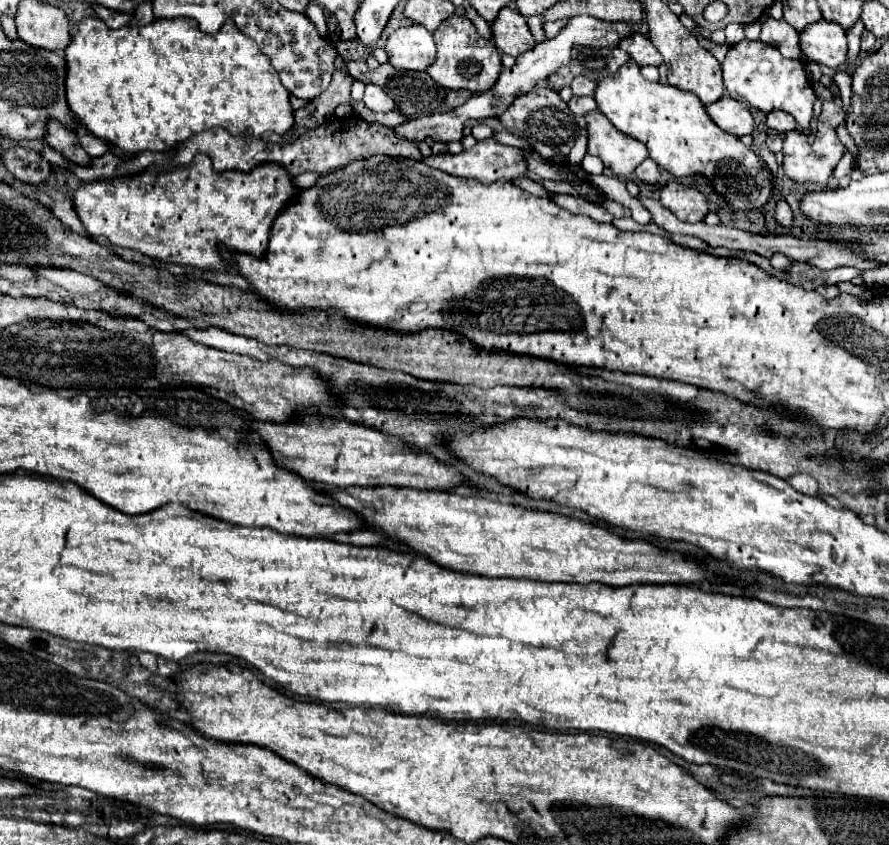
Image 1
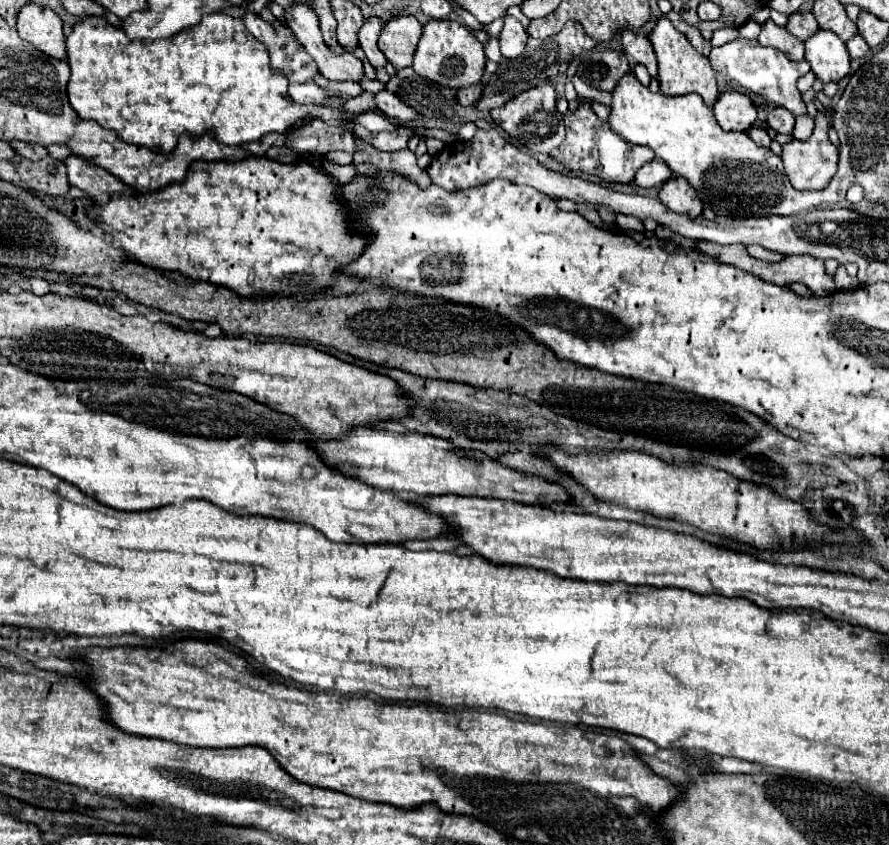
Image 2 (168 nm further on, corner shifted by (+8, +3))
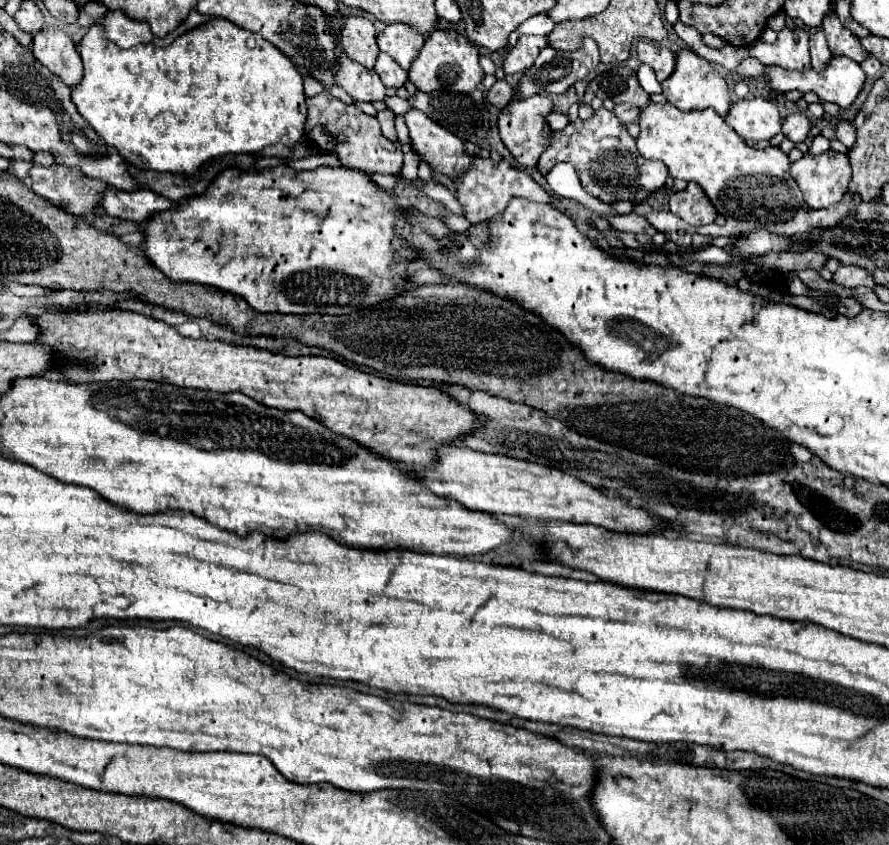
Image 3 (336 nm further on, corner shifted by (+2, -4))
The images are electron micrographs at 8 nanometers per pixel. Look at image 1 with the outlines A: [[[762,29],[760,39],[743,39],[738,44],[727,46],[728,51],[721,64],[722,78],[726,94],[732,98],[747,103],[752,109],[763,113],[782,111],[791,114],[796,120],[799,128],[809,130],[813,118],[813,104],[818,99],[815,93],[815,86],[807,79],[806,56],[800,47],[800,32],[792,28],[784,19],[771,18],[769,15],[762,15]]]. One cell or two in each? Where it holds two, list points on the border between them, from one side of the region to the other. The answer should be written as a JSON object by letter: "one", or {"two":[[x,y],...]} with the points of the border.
{"A":{"two":[[760,38],[764,43],[774,46],[783,55],[804,61]]}}

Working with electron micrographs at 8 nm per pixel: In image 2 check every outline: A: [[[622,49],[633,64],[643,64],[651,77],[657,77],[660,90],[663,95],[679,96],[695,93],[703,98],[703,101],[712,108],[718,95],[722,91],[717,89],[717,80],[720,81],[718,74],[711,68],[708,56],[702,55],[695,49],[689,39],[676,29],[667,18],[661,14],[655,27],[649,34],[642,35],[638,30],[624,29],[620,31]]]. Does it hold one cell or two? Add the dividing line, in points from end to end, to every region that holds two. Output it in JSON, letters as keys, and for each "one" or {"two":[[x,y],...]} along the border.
{"A":{"two":[[646,36],[657,61],[657,76]]}}

